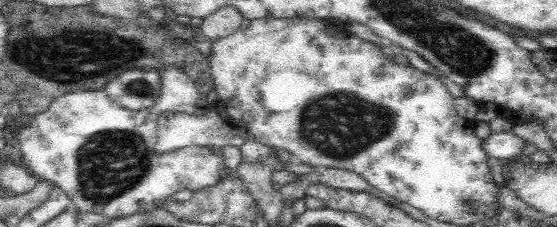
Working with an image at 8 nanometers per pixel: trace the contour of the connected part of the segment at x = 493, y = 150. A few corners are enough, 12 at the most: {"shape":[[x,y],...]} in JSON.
{"shape":[[491,131],[481,140],[490,160],[522,157],[524,140],[510,131]]}

